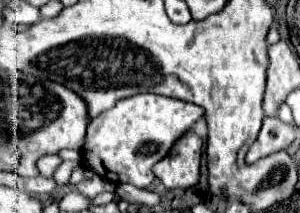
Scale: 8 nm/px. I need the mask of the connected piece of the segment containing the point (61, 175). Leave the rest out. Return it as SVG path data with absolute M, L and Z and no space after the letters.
M82 158L80 160L70 160L70 162L64 162L56 172L54 172L54 180L56 180L56 184L58 186L62 186L62 184L66 184L68 180L70 180L70 172L76 168L76 166L80 166L82 164Z

